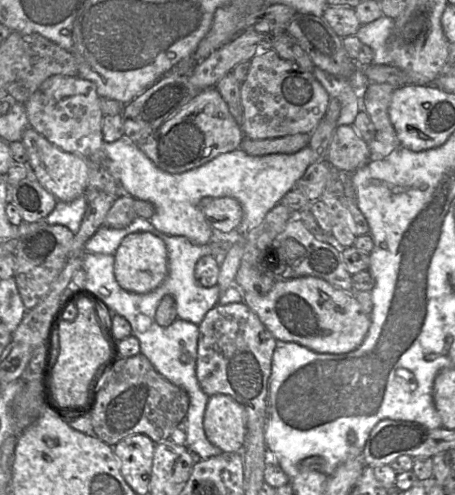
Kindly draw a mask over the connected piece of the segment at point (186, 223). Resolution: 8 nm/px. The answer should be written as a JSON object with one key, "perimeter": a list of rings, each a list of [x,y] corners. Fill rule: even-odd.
{"perimeter":[[[126,137],[114,142],[104,142],[103,149],[110,159],[110,169],[122,192],[154,205],[155,213],[149,221],[157,230],[167,235],[186,237],[200,245],[208,244],[214,237],[214,230],[199,208],[202,198],[236,199],[242,205],[244,216],[235,231],[245,236],[295,188],[311,165],[312,156],[312,150],[308,146],[292,154],[276,153],[262,156],[252,156],[238,148],[221,154],[197,168],[180,174],[171,174],[159,169],[138,144]]]}

